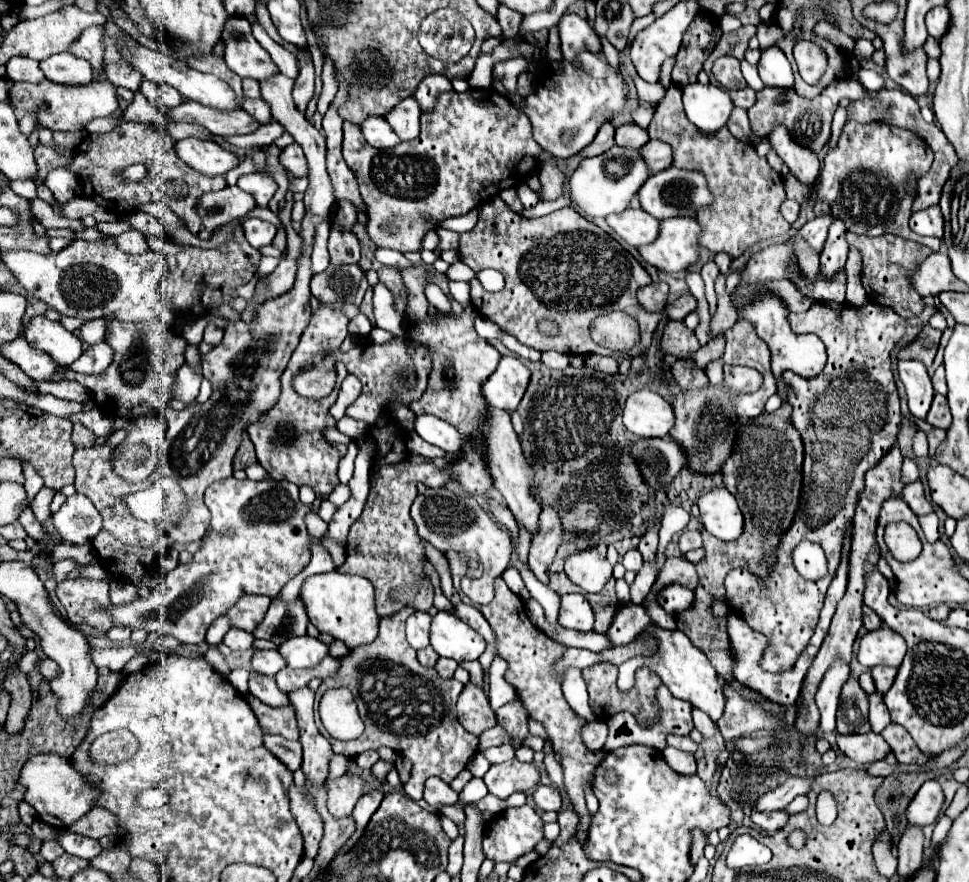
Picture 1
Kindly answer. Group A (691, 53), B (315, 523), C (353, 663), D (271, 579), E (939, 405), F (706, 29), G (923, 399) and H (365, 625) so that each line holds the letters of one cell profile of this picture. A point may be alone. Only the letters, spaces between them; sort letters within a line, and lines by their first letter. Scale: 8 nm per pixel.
A F
B
C
D
E
G
H

